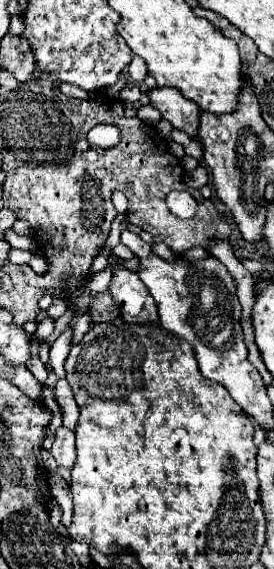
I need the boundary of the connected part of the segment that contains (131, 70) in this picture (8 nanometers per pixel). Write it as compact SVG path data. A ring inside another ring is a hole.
M134 57L132 63L128 65L128 77L136 83L142 83L144 77L146 77L146 69L144 69L144 61L140 61L140 57Z

